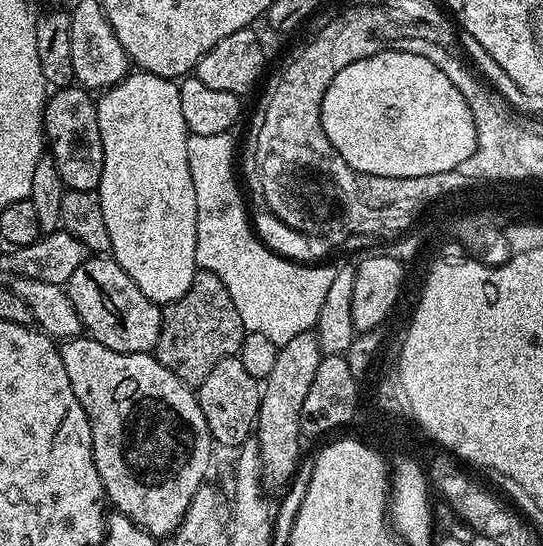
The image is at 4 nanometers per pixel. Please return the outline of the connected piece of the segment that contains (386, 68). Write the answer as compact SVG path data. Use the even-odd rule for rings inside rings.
M393 49L378 51L372 57L356 61L344 69L340 69L340 73L336 73L332 85L328 85L322 98L322 124L324 131L328 133L328 141L332 141L336 153L340 153L340 157L344 157L346 164L358 175L404 178L432 174L437 177L445 171L457 169L464 161L468 161L468 157L472 157L472 149L476 149L477 125L474 123L472 109L469 108L468 101L461 96L459 89L456 89L455 85L448 81L448 77L432 61L425 60L424 57L418 57L413 53L402 53Z

